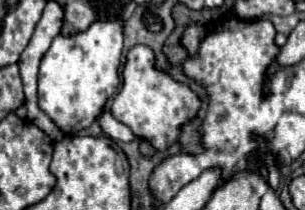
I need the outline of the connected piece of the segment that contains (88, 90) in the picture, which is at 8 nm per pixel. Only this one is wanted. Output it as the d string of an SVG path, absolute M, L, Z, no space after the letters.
M97 20L85 32L57 36L39 64L39 108L67 136L89 128L119 88L123 26L119 20Z

